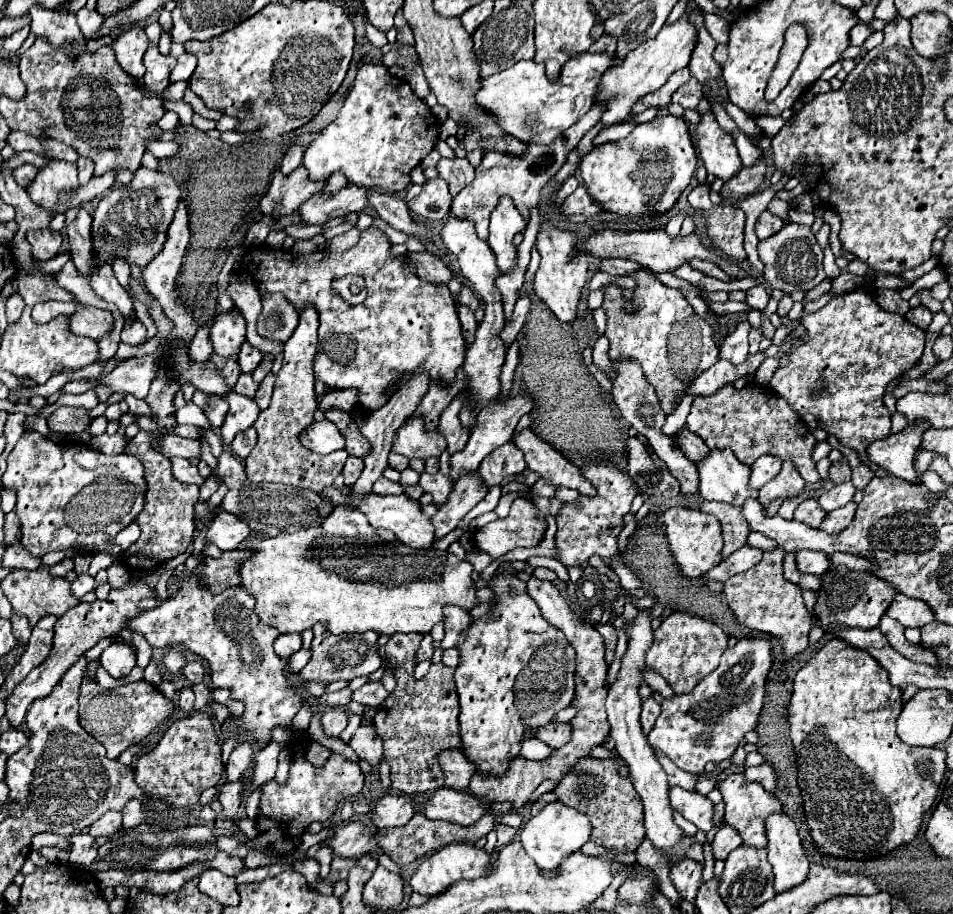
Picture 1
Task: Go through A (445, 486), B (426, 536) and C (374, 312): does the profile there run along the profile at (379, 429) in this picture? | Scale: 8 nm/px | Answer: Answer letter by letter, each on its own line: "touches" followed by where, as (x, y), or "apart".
A: apart
B: touches (361, 495)
C: touches (413, 375)

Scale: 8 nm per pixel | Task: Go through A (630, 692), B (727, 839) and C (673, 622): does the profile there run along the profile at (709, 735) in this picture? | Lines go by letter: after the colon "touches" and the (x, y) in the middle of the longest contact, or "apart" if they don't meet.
A: touches (648, 741)
B: apart
C: touches (704, 676)

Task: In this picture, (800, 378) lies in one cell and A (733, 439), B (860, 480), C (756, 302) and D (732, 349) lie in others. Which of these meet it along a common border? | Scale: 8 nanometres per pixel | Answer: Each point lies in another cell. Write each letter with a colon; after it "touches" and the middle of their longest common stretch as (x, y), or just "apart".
A: touches (786, 402)
B: touches (861, 459)
C: apart
D: apart

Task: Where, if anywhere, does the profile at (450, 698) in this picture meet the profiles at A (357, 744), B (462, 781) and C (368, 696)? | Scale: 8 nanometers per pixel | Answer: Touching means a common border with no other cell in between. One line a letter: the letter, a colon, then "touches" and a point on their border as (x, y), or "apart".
A: touches (380, 737)
B: touches (439, 762)
C: touches (383, 702)

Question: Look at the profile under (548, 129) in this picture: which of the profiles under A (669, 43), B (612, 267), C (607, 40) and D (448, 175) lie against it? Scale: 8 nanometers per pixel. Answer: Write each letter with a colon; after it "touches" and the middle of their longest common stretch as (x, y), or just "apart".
A: touches (601, 79)
B: apart
C: touches (601, 51)
D: apart

